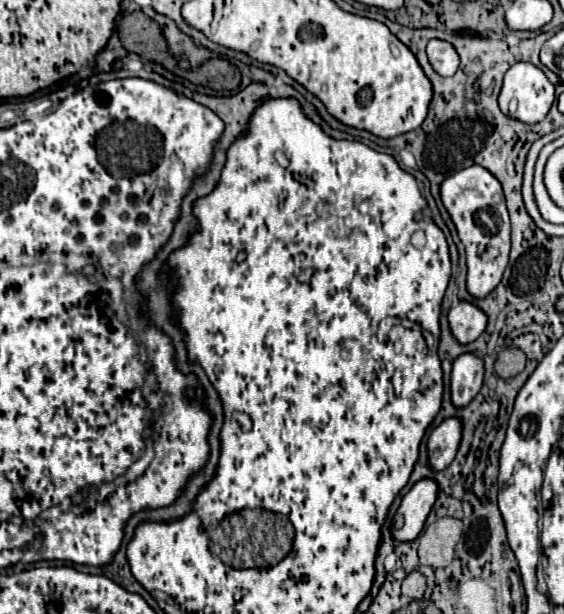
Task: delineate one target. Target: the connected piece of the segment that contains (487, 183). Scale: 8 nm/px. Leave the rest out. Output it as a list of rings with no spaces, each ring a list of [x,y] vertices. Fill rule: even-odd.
[[[471,165],[441,183],[441,199],[467,249],[467,289],[473,297],[485,297],[499,285],[511,249],[509,215],[501,183],[485,167]]]

